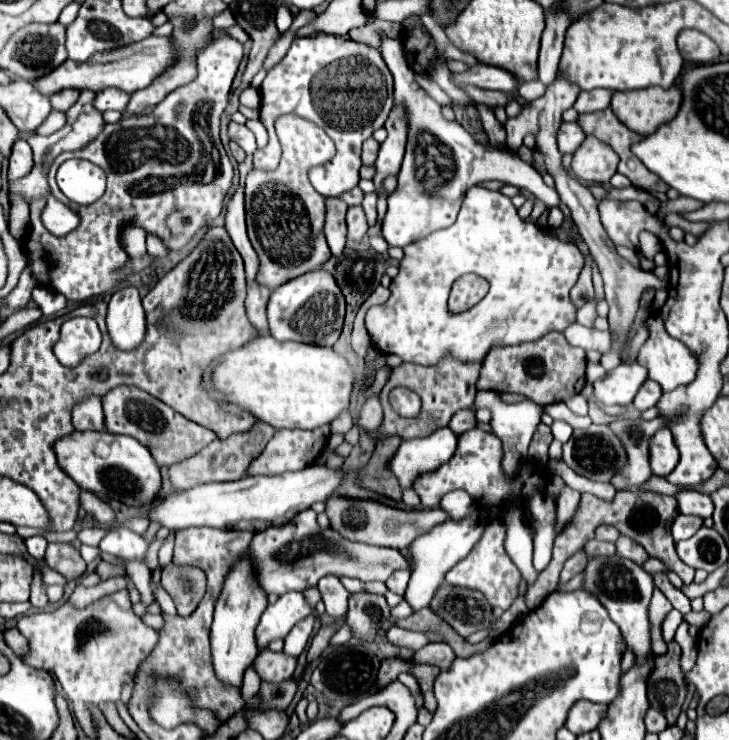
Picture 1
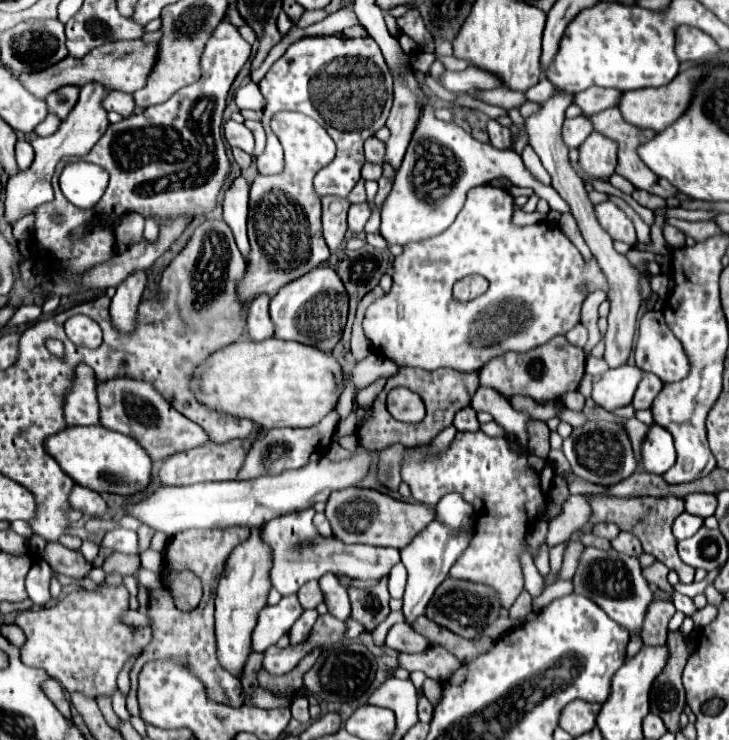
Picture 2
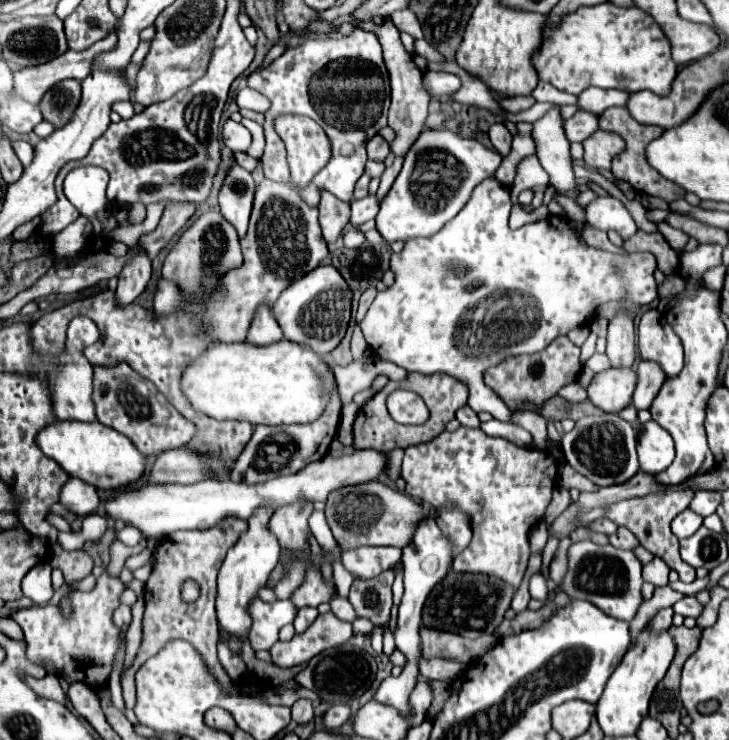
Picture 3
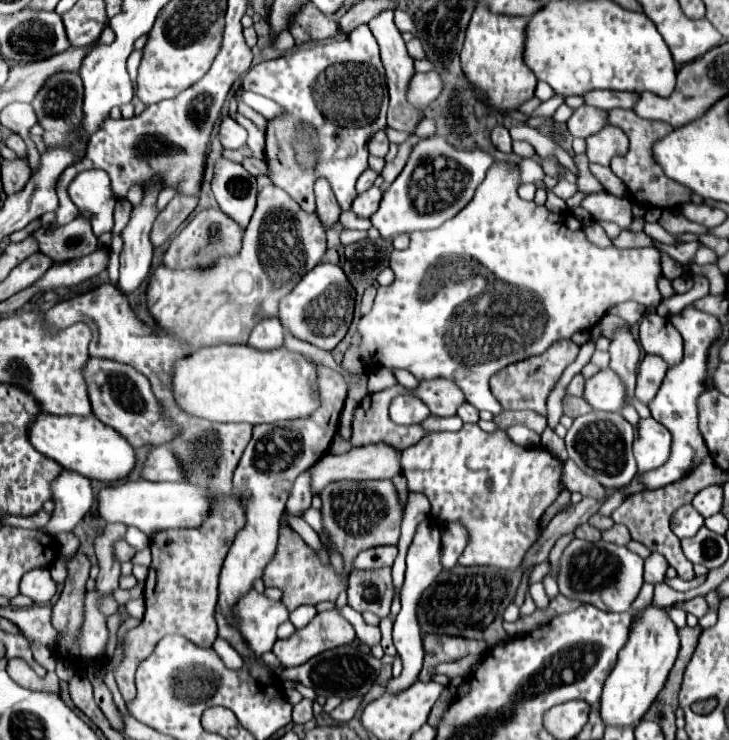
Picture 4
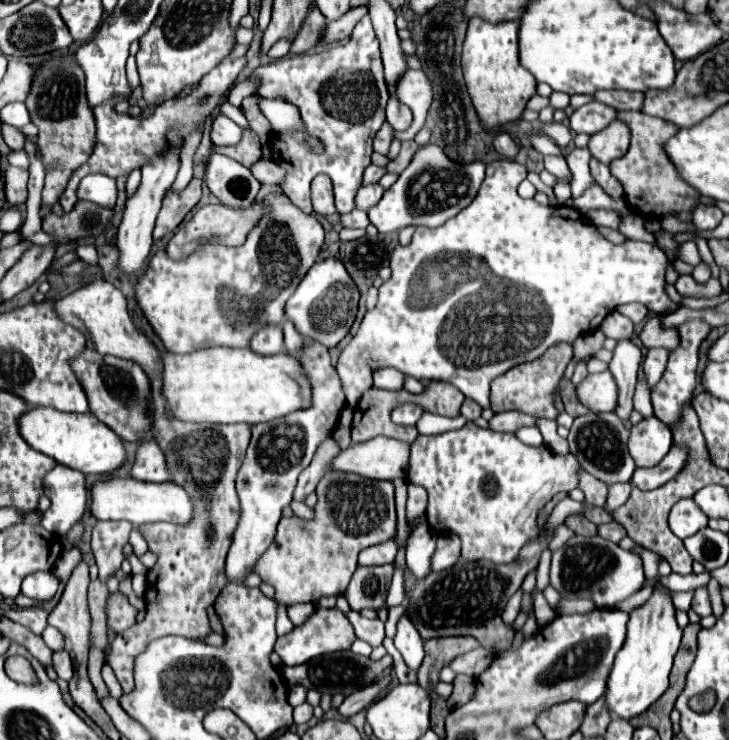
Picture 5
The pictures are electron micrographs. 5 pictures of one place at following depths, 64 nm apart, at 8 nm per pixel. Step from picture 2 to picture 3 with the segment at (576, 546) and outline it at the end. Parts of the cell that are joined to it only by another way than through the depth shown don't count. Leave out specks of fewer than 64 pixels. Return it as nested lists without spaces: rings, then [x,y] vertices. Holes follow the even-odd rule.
[[[562,538],[550,563],[550,578],[557,584],[561,584],[566,576],[566,564],[568,564],[568,548],[572,546],[570,538]]]

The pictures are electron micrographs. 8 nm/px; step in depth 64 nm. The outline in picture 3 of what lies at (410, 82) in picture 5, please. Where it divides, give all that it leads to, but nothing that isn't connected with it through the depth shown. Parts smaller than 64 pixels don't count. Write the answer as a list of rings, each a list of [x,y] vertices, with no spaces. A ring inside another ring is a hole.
[[[428,72],[424,78],[424,86],[430,92],[430,96],[438,94],[454,94],[462,86],[462,78],[450,72]]]

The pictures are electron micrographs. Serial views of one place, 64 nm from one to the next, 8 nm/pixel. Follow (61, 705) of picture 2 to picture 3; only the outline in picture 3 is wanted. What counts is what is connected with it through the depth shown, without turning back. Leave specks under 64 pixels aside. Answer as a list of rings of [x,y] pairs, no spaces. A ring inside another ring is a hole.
[[[44,676],[42,680],[34,680],[34,678],[28,678],[28,684],[40,694],[40,696],[46,696],[50,700],[56,700],[60,704],[66,704],[64,700],[64,692],[62,692],[62,686],[60,686],[60,680],[56,676]]]

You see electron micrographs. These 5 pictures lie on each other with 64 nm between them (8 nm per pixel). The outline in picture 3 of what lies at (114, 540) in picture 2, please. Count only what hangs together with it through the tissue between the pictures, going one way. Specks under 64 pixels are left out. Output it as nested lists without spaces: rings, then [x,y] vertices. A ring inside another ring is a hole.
[[[124,528],[120,532],[114,532],[114,540],[120,540],[126,546],[136,546],[136,542],[140,540],[140,536],[142,534],[138,532],[138,528]]]

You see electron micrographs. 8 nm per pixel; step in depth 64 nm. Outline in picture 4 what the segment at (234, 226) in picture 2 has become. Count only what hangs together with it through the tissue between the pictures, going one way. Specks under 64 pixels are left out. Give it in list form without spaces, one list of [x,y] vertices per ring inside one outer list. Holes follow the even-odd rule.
[[[220,158],[214,166],[212,192],[220,210],[246,228],[256,206],[256,178],[246,172],[242,164]]]

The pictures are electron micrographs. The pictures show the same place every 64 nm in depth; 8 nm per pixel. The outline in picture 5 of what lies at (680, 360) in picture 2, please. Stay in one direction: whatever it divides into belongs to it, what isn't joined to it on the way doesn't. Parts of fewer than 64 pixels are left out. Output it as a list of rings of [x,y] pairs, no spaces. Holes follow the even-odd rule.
[[[654,316],[654,318],[646,320],[646,324],[642,328],[642,334],[640,334],[640,340],[648,350],[664,348],[670,354],[680,346],[678,330],[676,328],[664,328],[662,322],[660,322],[660,316]]]

